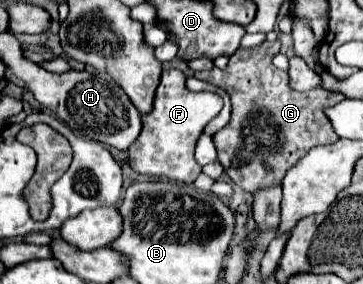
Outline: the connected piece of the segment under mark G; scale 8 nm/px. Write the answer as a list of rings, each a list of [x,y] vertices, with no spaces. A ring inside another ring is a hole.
[[[262,42],[260,46],[234,52],[230,56],[230,62],[224,70],[212,68],[208,72],[194,72],[196,78],[202,78],[210,84],[216,84],[224,88],[232,100],[232,118],[226,128],[216,132],[214,146],[218,150],[218,160],[224,166],[224,172],[232,178],[236,186],[240,186],[244,192],[256,192],[258,188],[266,186],[278,186],[284,178],[284,174],[302,158],[306,152],[318,144],[332,144],[338,140],[338,134],[334,132],[328,116],[324,114],[326,108],[342,102],[346,96],[338,92],[328,92],[324,88],[308,90],[308,92],[294,92],[288,86],[288,74],[284,70],[278,70],[272,64],[272,56],[280,50],[280,42]]]

